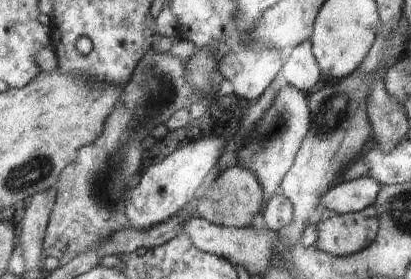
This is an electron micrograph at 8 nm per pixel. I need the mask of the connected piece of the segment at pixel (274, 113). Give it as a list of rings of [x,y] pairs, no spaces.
[[[291,84],[281,88],[273,103],[262,113],[259,121],[254,123],[252,130],[236,151],[236,161],[239,165],[248,166],[255,171],[263,192],[263,201],[281,192],[280,185],[289,168],[294,164],[296,153],[299,151],[310,128],[309,106],[307,94]]]

